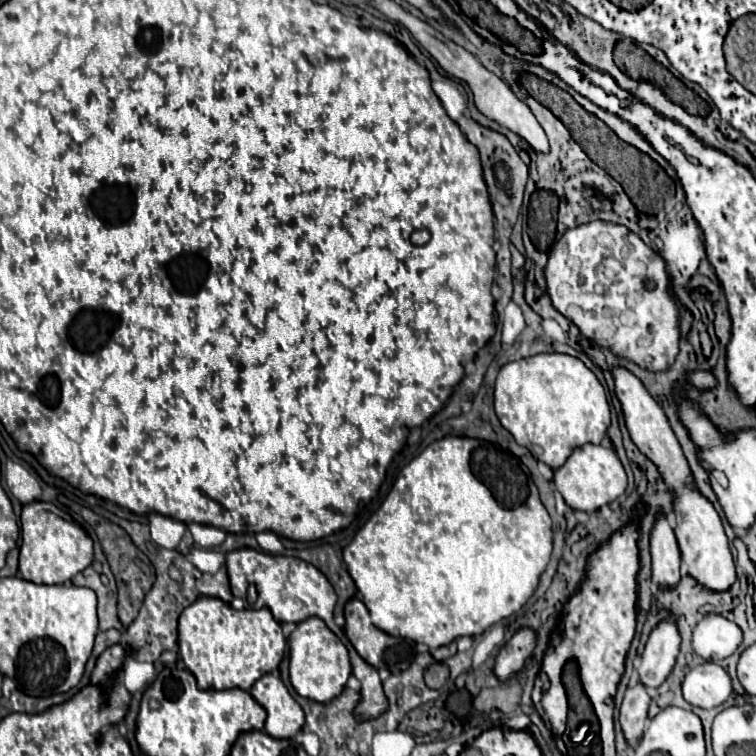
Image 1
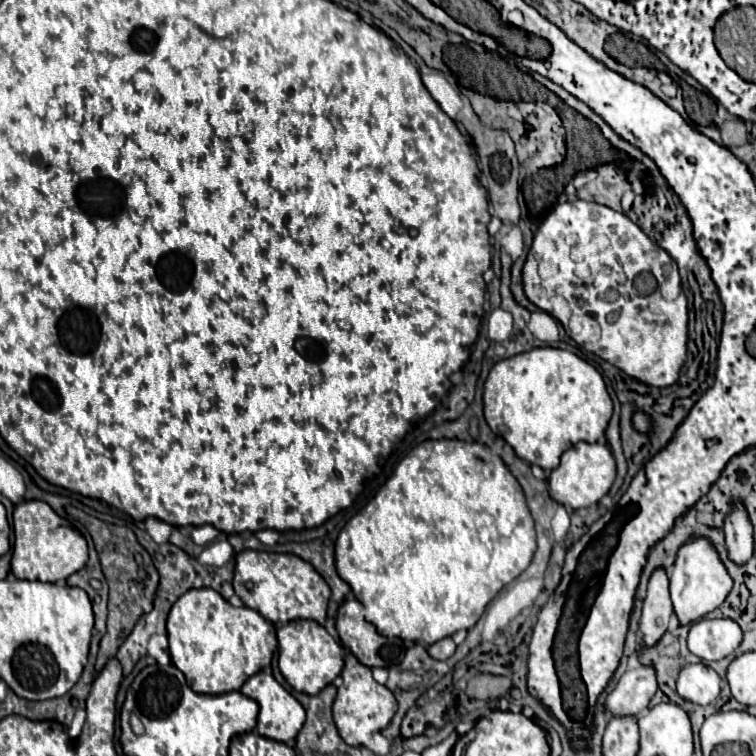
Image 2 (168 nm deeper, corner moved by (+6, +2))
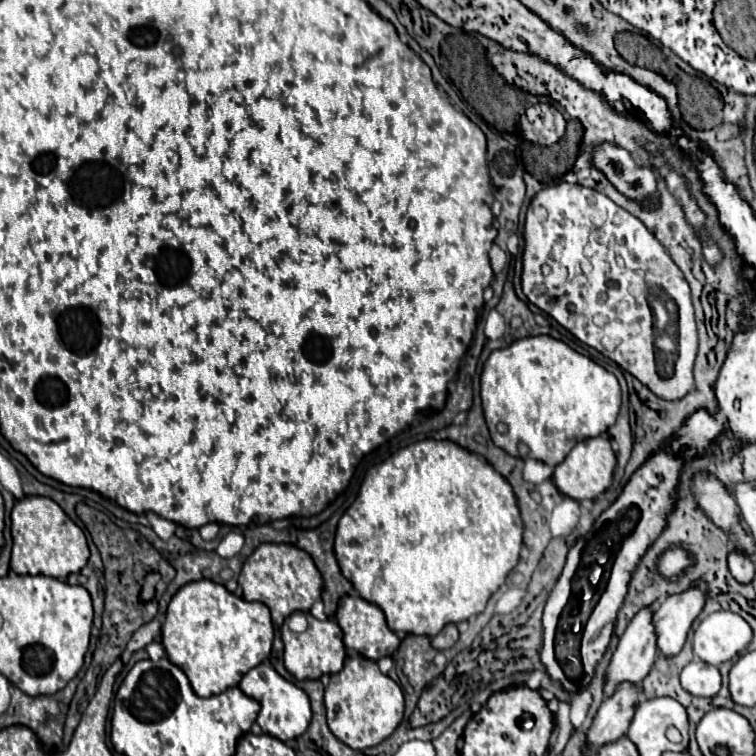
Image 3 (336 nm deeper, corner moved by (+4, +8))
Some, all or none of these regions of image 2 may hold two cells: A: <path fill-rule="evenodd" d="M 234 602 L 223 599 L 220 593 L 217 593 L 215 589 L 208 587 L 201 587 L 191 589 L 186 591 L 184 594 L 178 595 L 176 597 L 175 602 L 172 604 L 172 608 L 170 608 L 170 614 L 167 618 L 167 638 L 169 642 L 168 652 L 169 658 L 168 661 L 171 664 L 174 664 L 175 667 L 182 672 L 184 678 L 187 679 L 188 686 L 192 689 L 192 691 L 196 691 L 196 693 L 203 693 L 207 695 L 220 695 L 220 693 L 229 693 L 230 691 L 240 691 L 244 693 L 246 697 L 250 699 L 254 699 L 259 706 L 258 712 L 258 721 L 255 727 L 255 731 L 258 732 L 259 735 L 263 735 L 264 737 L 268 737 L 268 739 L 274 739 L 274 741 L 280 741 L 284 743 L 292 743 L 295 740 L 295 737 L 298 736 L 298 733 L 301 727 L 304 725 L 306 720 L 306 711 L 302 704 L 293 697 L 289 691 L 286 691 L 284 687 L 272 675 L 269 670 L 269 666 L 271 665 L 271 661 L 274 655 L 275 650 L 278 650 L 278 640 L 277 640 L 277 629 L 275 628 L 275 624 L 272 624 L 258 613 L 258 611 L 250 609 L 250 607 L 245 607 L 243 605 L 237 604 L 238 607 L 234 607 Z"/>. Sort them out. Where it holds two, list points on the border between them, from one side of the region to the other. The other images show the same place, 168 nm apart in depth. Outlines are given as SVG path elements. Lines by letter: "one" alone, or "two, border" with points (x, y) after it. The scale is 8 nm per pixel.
A: two, border (268, 669), (260, 669), (252, 674), (241, 685), (239, 690)

